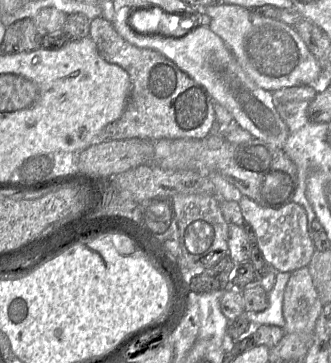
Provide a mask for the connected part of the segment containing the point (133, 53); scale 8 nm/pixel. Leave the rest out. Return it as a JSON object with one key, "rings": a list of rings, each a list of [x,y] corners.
{"rings":[[[102,16],[90,21],[89,37],[95,42],[100,56],[111,64],[123,68],[129,75],[132,90],[127,106],[119,119],[108,124],[95,138],[95,144],[109,140],[143,139],[157,141],[159,139],[204,139],[210,135],[216,122],[214,101],[209,93],[174,62],[162,53],[145,48],[139,48],[123,39],[114,26]]]}

